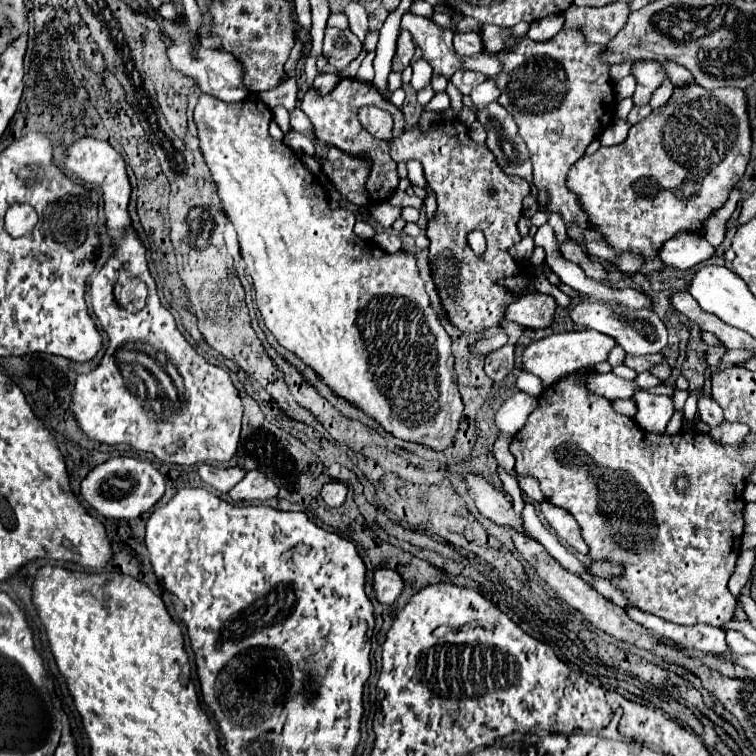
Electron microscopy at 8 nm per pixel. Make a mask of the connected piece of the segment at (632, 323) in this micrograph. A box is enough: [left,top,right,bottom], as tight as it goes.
[571,301,667,355]

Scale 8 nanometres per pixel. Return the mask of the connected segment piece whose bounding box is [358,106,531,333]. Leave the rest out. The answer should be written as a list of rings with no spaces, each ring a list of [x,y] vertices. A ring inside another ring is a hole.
[[[363,106],[359,109],[358,118],[374,137],[392,141],[393,161],[401,163],[417,159],[425,169],[427,185],[437,195],[437,211],[427,223],[425,235],[431,241],[431,277],[449,321],[457,329],[469,333],[499,329],[505,319],[503,309],[507,309],[511,301],[519,299],[515,291],[499,285],[499,279],[517,277],[523,271],[523,263],[511,259],[507,249],[521,241],[517,221],[523,215],[523,199],[531,193],[531,185],[517,175],[511,175],[509,179],[497,165],[495,155],[487,147],[477,145],[469,137],[469,129],[457,119],[441,121],[429,131],[415,127],[405,131],[401,137],[391,139],[393,118],[389,112],[376,106]],[[475,229],[481,229],[487,239],[483,255],[475,255],[475,251],[465,245],[467,235]]]

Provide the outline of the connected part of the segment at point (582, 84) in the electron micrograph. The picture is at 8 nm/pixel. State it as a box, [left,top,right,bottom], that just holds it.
[493,27,643,273]

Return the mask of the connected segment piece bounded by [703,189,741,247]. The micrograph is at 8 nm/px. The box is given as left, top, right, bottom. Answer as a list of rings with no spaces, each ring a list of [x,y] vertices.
[[[733,189],[733,193],[729,195],[729,199],[725,201],[725,205],[723,205],[721,209],[713,211],[713,213],[703,221],[703,231],[705,231],[703,237],[705,237],[713,247],[717,247],[717,245],[723,241],[723,237],[725,237],[725,223],[731,219],[731,215],[733,215],[733,211],[735,211],[739,199],[741,199],[739,189]]]

